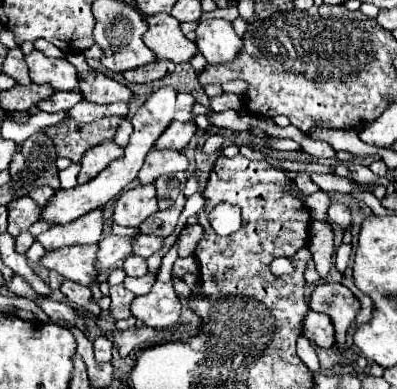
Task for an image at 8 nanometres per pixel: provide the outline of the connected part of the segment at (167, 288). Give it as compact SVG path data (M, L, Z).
M174 244L170 252L162 258L158 280L152 286L152 292L136 296L132 302L132 316L156 330L174 326L180 316L180 300L172 288L172 264L176 258L178 248Z

